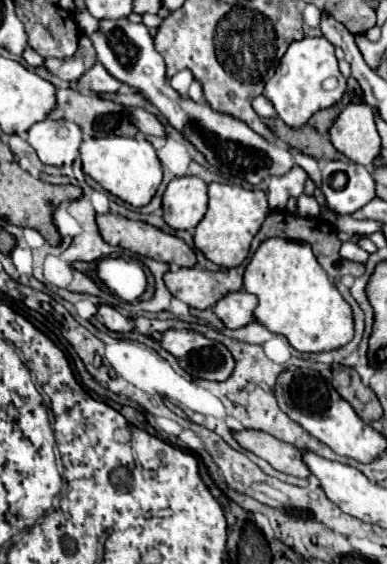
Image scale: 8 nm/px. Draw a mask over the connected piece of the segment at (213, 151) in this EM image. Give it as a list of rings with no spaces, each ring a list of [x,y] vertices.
[[[127,19],[117,21],[99,21],[99,29],[89,35],[93,41],[97,59],[117,81],[137,89],[153,107],[159,109],[161,117],[167,125],[175,127],[205,159],[209,165],[217,167],[221,173],[229,177],[245,179],[251,185],[259,185],[263,179],[271,175],[285,175],[293,167],[293,157],[281,143],[271,143],[243,121],[229,117],[225,113],[213,111],[209,105],[195,103],[189,97],[179,95],[167,81],[165,61],[161,53],[153,47],[153,39],[143,23],[129,23]]]

